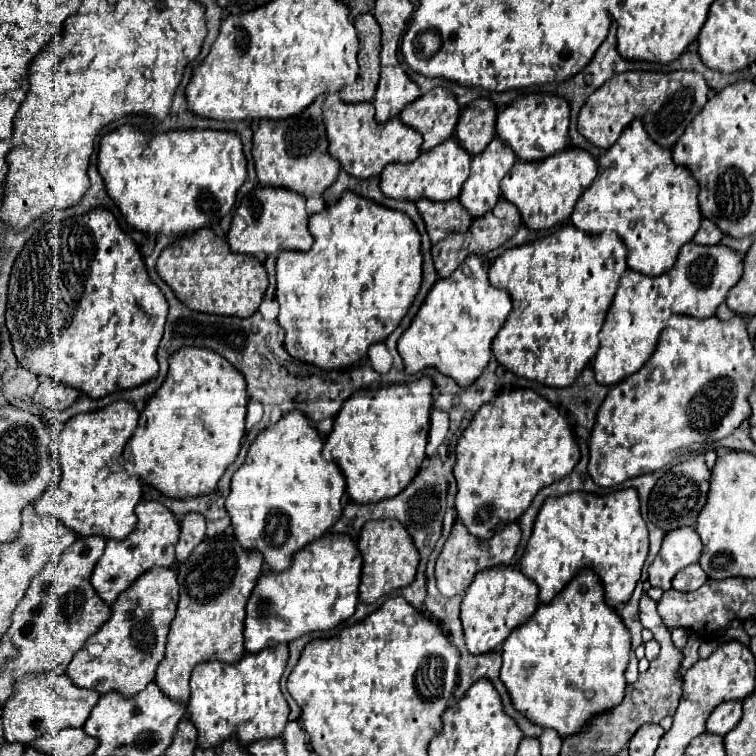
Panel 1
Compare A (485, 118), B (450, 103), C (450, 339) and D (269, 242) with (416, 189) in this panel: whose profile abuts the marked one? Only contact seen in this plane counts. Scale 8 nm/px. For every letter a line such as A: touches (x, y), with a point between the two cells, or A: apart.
A: touches (462, 146)
B: touches (437, 145)
C: apart
D: apart

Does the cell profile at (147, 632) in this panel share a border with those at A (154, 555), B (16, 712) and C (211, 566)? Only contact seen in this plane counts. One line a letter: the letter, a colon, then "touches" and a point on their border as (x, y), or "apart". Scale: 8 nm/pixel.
A: touches (138, 578)
B: touches (79, 686)
C: touches (170, 623)

